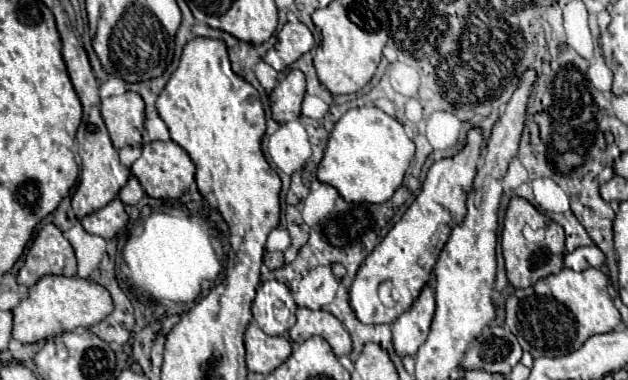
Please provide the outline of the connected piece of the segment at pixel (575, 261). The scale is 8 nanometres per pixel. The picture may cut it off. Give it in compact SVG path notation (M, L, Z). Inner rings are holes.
M596 245L578 247L576 251L564 255L564 265L574 271L584 271L588 267L600 267L602 263L604 263L604 253Z

